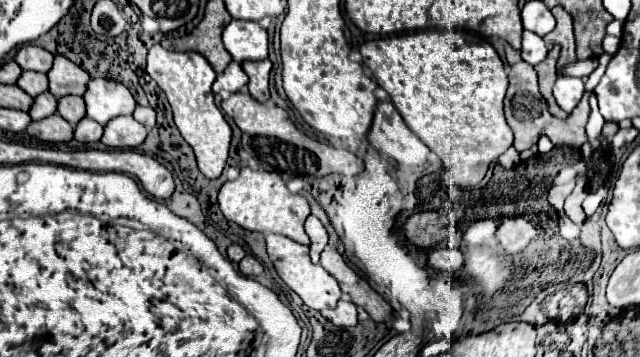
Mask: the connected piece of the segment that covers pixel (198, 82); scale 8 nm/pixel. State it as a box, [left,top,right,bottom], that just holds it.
[148,45,232,179]

